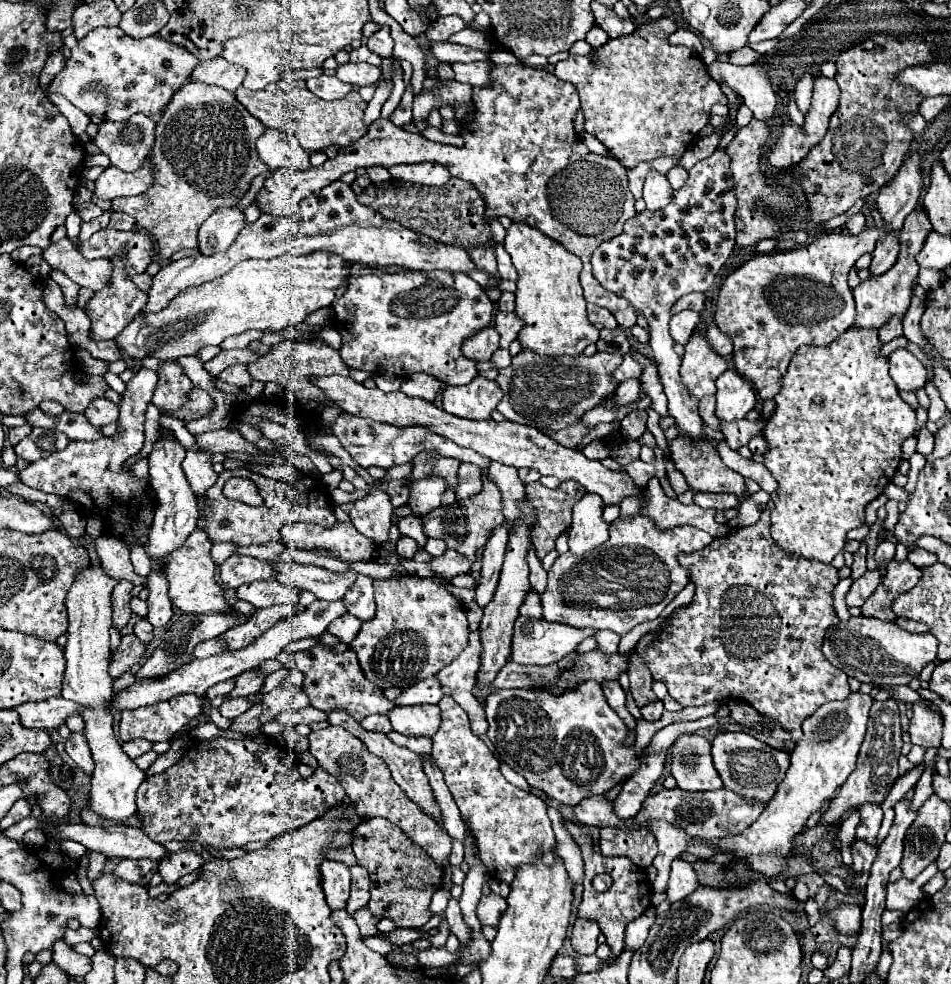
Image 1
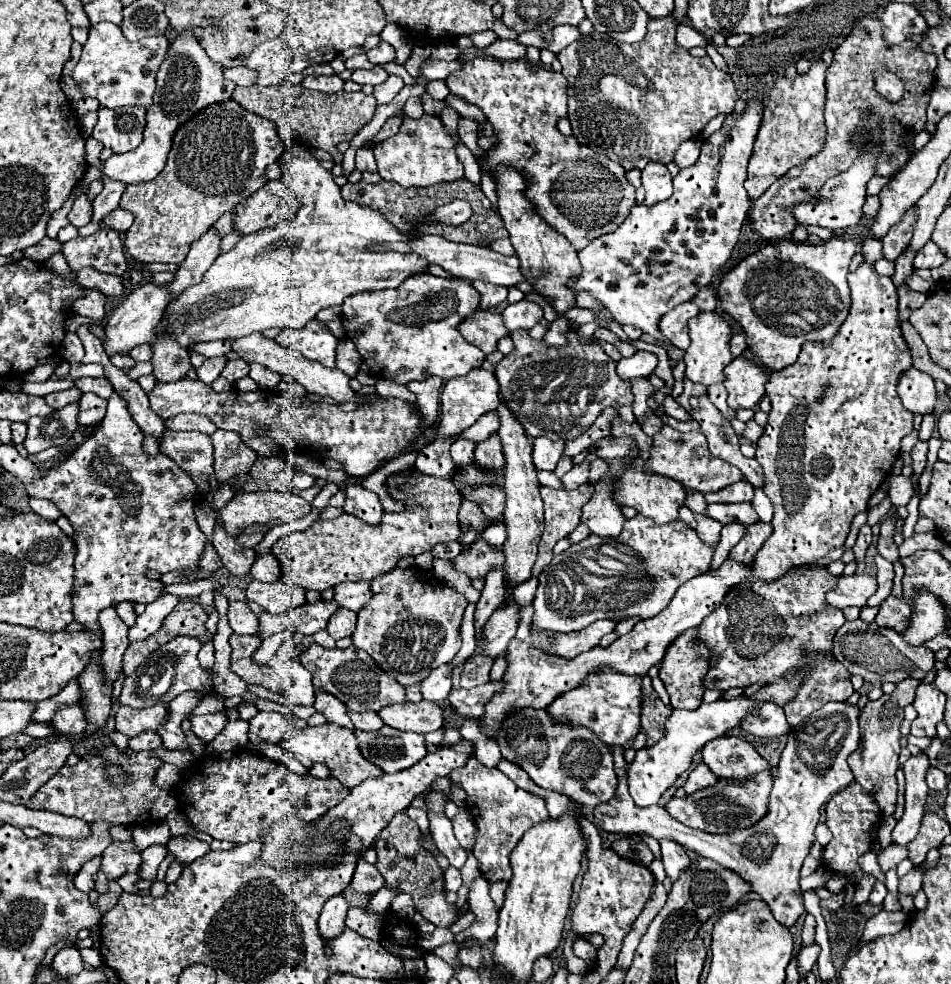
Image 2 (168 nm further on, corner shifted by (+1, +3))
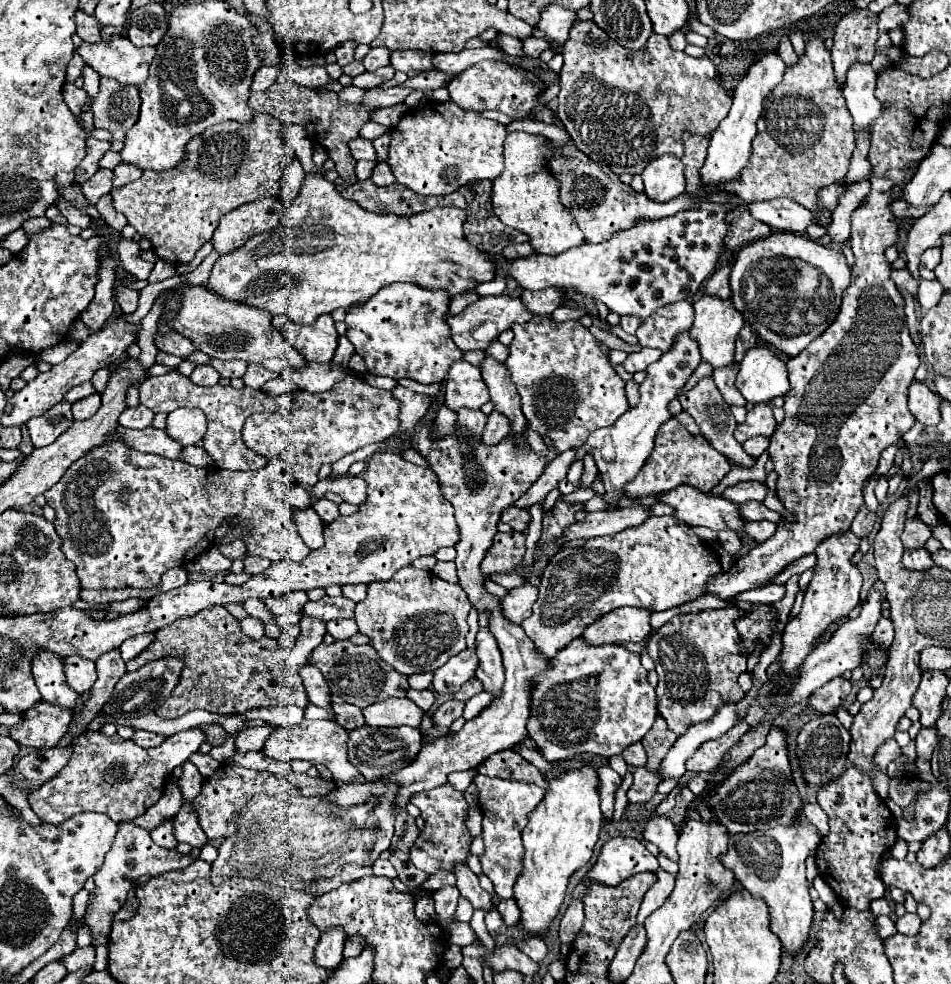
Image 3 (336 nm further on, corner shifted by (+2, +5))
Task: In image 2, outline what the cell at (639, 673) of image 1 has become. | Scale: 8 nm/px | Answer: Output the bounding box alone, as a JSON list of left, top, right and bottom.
[642,676,672,746]

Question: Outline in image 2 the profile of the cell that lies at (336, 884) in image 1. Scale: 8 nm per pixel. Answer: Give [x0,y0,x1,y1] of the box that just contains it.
[318,894,348,938]

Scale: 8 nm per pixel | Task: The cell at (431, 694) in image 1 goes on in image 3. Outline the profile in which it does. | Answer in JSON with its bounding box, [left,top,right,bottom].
[433,646,477,694]

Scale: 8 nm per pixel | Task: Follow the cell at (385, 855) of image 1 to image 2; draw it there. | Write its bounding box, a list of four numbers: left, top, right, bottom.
[374,812,456,926]

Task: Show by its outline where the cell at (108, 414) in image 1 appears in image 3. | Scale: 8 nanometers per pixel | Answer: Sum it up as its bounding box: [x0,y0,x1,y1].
[73,394,101,420]

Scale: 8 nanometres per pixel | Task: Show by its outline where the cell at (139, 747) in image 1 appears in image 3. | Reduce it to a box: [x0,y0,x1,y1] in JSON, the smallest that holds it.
[131,730,165,748]

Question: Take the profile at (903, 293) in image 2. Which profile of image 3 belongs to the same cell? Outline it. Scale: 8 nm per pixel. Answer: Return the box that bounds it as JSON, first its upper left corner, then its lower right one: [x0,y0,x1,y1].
[891,268,919,294]

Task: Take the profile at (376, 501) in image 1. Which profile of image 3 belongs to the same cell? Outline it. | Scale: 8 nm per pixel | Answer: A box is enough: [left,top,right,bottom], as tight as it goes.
[321,476,367,504]

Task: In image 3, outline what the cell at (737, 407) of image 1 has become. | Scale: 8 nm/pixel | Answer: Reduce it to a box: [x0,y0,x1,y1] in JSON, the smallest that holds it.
[737,346,789,404]

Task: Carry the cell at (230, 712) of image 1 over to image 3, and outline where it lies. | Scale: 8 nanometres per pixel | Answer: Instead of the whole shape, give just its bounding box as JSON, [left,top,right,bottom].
[31,728,205,824]

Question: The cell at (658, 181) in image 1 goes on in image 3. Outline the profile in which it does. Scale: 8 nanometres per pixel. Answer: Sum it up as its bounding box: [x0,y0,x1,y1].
[643,156,685,202]

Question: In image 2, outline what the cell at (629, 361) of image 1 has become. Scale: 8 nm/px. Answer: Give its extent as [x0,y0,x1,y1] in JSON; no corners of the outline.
[616,350,658,380]

